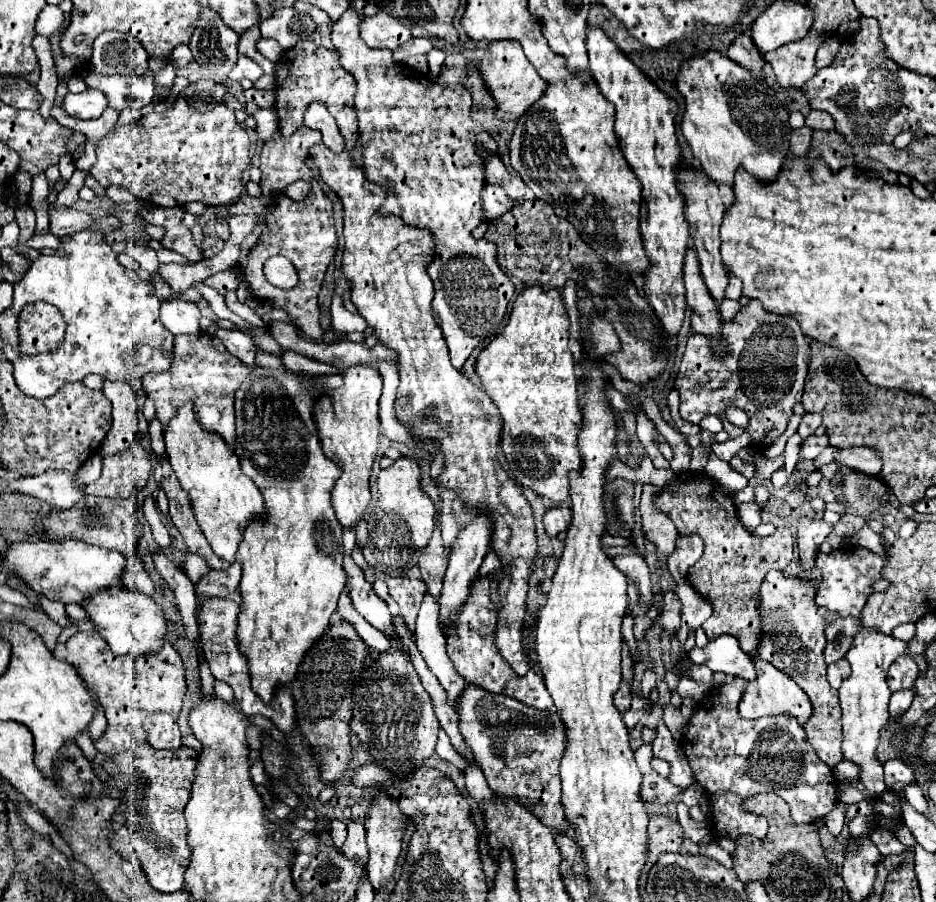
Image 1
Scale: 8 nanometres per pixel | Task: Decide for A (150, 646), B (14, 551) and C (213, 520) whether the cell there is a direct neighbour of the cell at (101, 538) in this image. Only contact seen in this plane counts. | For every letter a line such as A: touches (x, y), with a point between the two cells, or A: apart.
A: touches (139, 591)
B: touches (102, 547)
C: apart

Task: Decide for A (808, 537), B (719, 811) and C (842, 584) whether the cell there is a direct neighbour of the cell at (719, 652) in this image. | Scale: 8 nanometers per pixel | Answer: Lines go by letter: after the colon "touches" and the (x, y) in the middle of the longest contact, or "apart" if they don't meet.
A: apart
B: touches (741, 678)
C: apart

